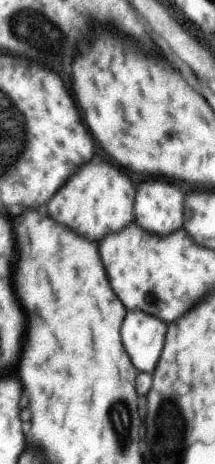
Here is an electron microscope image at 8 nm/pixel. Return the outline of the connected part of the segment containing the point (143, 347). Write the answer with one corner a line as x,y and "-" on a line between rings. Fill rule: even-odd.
127,312
121,322
121,342
125,344
127,332
127,352
131,352
131,360
135,360
135,368
139,372
151,374
161,358
162,347
165,346
165,324
163,320
151,313

